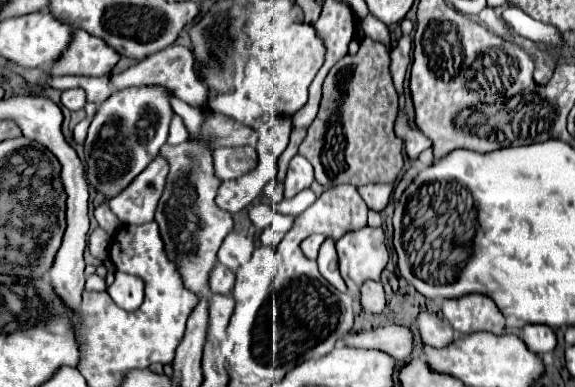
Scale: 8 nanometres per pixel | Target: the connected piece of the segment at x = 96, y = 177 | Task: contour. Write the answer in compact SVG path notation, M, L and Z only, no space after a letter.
M131 86L113 92L99 104L85 140L85 176L91 186L105 196L115 196L145 170L167 142L169 124L175 116L171 96L173 92L163 86Z

